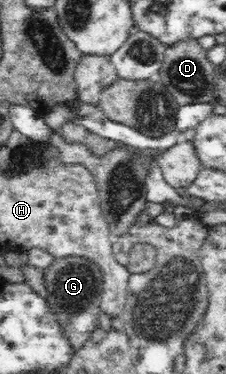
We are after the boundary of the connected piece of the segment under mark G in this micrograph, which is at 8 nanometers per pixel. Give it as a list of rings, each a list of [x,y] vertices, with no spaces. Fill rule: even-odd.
[[[70,256],[56,258],[50,266],[44,270],[43,279],[48,295],[45,296],[50,310],[54,313],[62,333],[73,348],[74,352],[80,350],[86,341],[90,340],[90,334],[99,325],[101,297],[103,292],[103,274],[101,270],[87,258]]]

